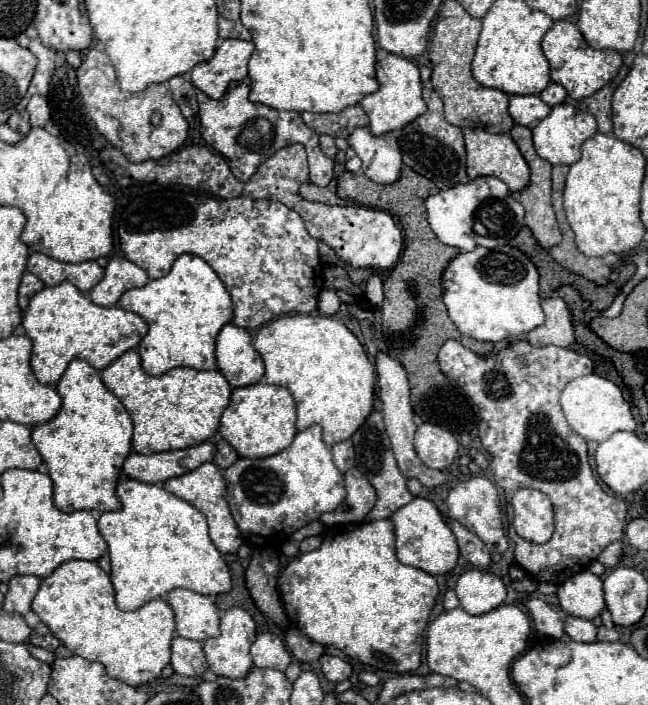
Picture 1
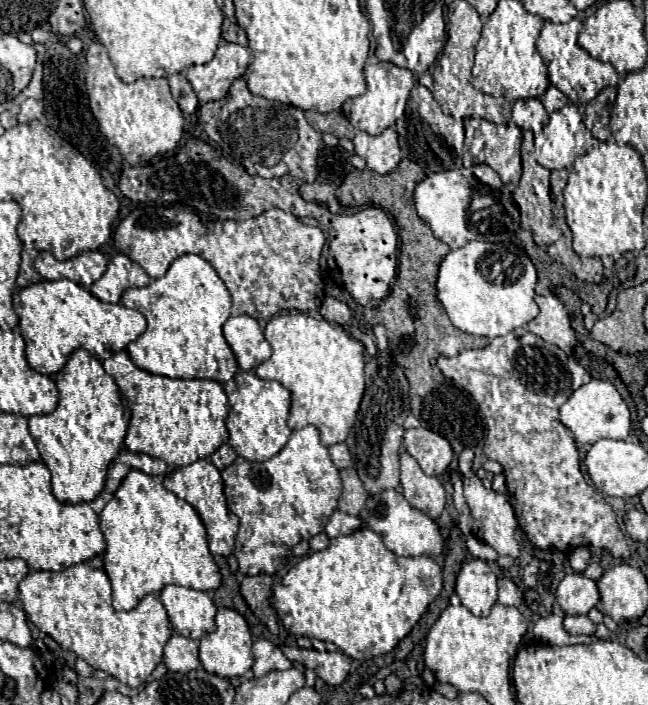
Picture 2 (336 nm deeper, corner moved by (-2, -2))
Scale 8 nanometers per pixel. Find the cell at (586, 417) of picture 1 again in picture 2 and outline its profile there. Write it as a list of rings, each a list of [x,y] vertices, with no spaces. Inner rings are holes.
[[[590,380],[580,386],[560,408],[560,422],[572,432],[576,442],[594,444],[600,438],[624,440],[630,434],[630,410],[618,390],[608,380]]]

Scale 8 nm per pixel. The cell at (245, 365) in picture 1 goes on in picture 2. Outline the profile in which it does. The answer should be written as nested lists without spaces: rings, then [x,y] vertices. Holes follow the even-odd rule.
[[[248,314],[228,318],[224,324],[224,338],[234,350],[234,356],[242,370],[254,370],[272,354],[272,348],[266,342],[260,324]]]

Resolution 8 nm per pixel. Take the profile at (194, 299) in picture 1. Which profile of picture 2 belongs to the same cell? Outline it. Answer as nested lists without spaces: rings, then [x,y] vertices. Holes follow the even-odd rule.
[[[184,254],[176,258],[162,278],[144,288],[128,288],[120,302],[140,310],[148,320],[146,332],[126,348],[138,368],[168,378],[204,378],[220,384],[236,374],[236,356],[222,334],[222,326],[230,318],[230,294],[202,256]]]

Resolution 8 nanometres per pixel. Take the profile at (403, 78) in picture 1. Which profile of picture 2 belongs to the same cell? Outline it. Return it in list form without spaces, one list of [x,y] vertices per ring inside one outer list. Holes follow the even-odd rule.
[[[378,62],[378,64],[368,64],[364,68],[364,78],[366,78],[366,92],[362,96],[348,98],[342,104],[342,112],[354,128],[364,130],[368,134],[380,134],[384,128],[394,126],[396,120],[404,114],[410,90],[414,86],[414,76],[408,68],[400,68],[390,62]]]

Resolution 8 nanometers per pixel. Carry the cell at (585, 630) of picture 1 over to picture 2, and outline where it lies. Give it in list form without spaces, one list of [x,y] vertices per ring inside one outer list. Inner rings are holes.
[[[564,616],[564,628],[568,634],[594,634],[596,626],[588,616]]]

